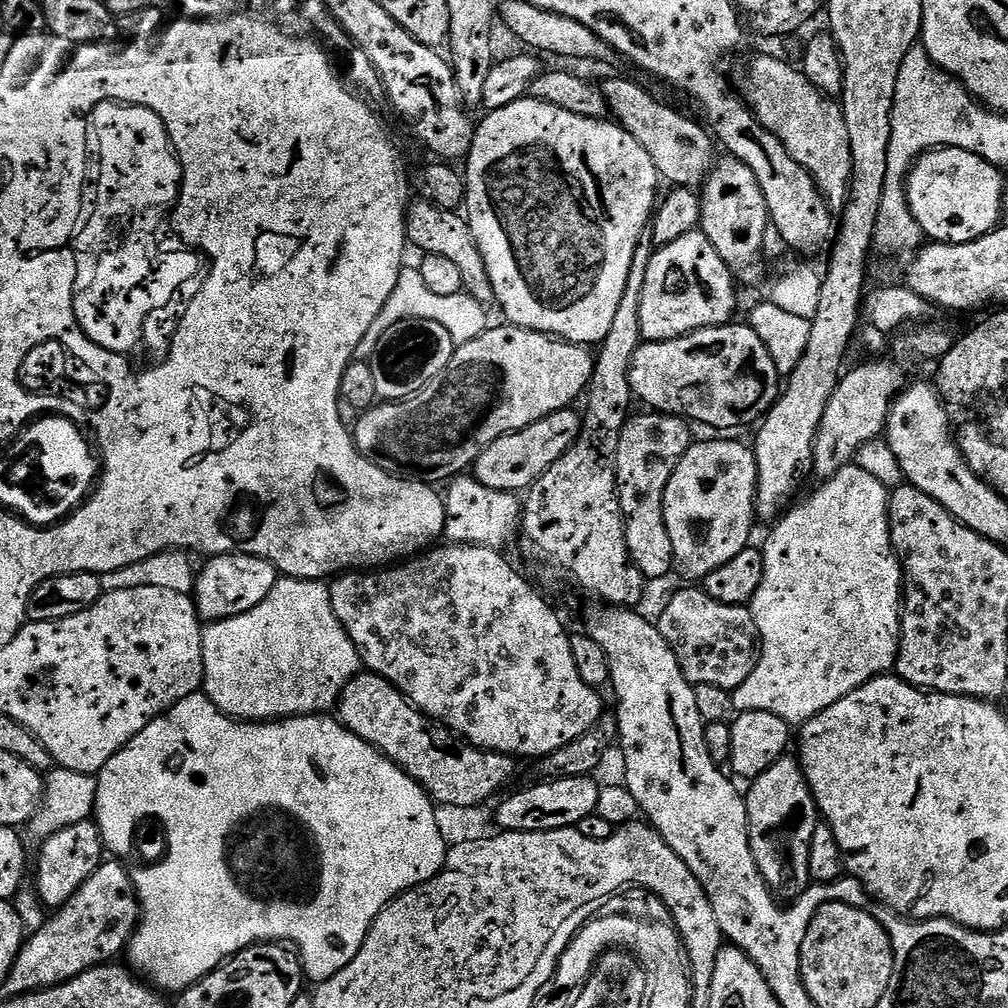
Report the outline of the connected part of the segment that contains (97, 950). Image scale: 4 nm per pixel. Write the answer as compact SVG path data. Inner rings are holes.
M115 858L105 859L74 894L74 898L55 909L45 919L43 926L25 939L10 974L2 981L3 995L8 998L28 996L31 992L53 988L55 984L65 984L67 980L81 976L86 970L96 968L99 964L115 961L116 955L119 952L121 955L127 949L139 922L140 899L136 896L136 885L132 883L132 872Z

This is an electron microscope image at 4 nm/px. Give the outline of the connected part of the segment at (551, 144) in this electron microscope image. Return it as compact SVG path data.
M525 98L510 102L510 106L489 112L483 118L485 120L481 124L479 121L475 125L472 149L466 157L468 172L466 171L463 207L468 208L466 219L474 234L474 242L478 242L478 250L482 250L482 262L486 262L486 274L490 278L495 303L500 303L500 308L508 319L505 321L509 325L529 328L531 332L542 332L569 344L599 345L606 334L610 334L610 326L614 326L614 314L618 314L618 306L630 278L630 262L634 262L634 250L638 250L638 242L646 235L658 204L656 187L662 184L662 180L654 162L650 162L650 154L646 154L646 150L642 150L642 146L634 142L632 135L611 119L582 118L578 114L570 114L570 110L562 110L541 100Z

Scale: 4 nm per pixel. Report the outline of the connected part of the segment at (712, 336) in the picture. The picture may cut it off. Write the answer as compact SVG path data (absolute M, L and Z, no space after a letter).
M748 324L701 328L676 340L647 341L636 349L628 380L633 395L662 414L683 416L718 430L730 430L744 422L755 423L779 399L780 373L768 348Z

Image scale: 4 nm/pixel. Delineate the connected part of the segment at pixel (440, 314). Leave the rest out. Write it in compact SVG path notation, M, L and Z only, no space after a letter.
M419 267L404 269L396 284L391 287L392 292L390 298L387 299L386 306L383 307L378 314L378 318L370 324L370 328L363 335L362 342L356 348L355 359L360 362L366 362L375 356L377 346L381 342L381 338L392 328L403 324L409 320L426 320L436 321L439 325L445 326L448 333L452 336L453 343L461 344L466 341L473 340L484 331L487 331L488 322L486 322L487 309L485 305L478 303L468 293L460 293L458 295L438 295L433 294L426 287L423 281Z

